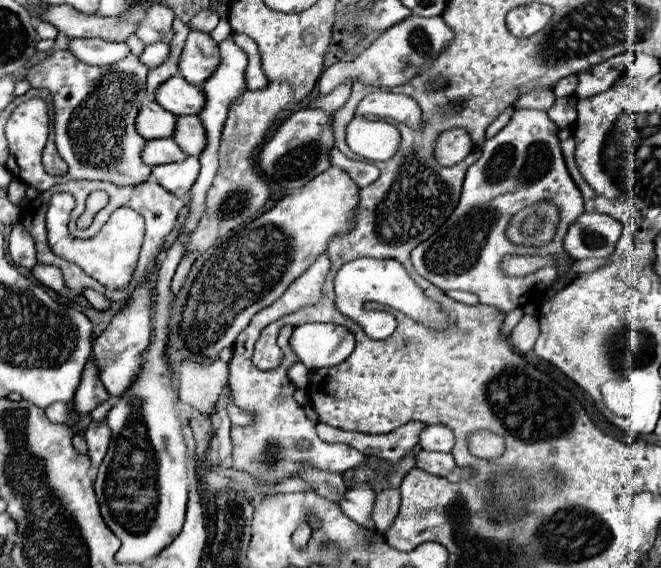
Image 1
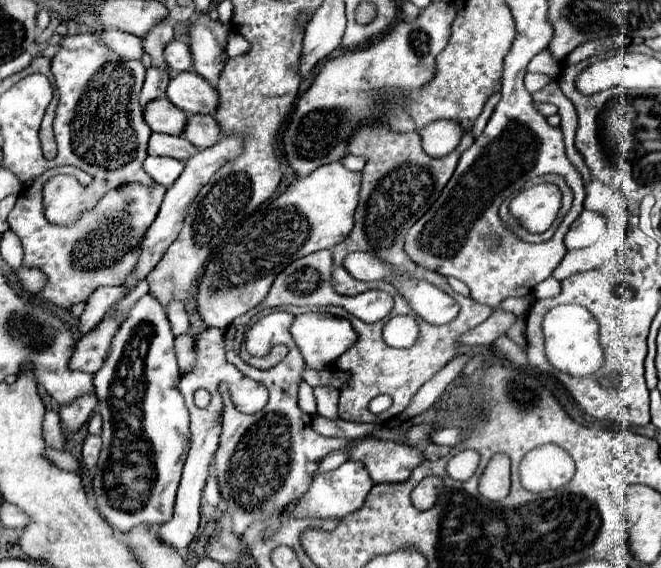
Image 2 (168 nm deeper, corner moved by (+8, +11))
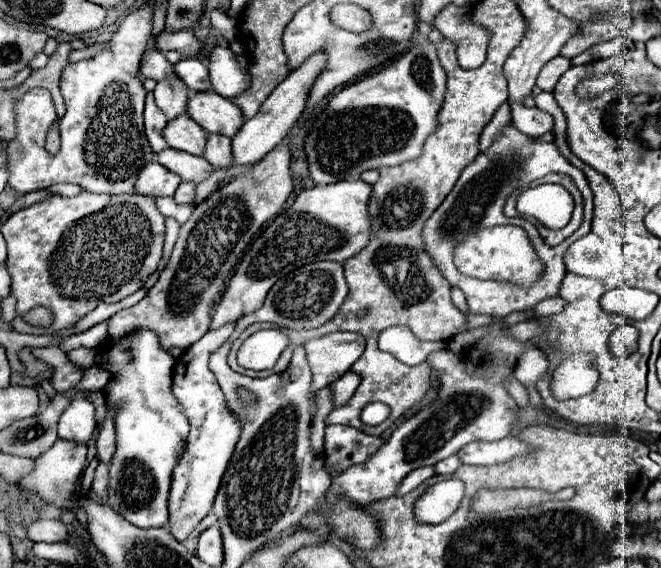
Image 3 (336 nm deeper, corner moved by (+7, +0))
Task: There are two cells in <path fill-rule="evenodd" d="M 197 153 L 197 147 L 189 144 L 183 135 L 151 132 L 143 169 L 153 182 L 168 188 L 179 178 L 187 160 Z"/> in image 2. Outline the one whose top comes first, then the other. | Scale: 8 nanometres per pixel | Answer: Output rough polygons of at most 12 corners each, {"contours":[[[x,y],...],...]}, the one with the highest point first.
{"contours":[[[151,132],[148,156],[187,162],[197,147],[183,135]],[[147,156],[143,169],[153,182],[168,188],[186,162]]]}

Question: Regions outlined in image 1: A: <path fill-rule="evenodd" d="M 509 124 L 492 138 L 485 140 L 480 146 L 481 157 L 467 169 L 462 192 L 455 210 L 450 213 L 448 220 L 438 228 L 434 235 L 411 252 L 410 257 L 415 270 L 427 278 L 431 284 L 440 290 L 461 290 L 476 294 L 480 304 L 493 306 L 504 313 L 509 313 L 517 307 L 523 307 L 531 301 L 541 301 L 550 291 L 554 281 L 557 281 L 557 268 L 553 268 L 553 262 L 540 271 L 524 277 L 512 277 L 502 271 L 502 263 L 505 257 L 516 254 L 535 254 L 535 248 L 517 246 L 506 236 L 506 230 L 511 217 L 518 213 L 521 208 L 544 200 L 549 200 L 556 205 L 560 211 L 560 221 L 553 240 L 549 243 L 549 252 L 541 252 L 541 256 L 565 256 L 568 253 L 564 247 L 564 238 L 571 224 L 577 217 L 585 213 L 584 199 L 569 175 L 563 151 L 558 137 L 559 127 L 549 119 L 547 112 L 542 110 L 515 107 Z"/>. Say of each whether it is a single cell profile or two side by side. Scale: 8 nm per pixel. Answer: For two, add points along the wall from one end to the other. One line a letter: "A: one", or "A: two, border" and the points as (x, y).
A: one

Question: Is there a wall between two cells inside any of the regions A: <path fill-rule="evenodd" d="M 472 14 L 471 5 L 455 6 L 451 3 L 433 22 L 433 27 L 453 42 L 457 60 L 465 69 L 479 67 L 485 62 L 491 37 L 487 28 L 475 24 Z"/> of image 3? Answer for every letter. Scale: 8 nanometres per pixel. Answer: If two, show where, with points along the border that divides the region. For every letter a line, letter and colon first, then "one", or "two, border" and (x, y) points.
A: one

